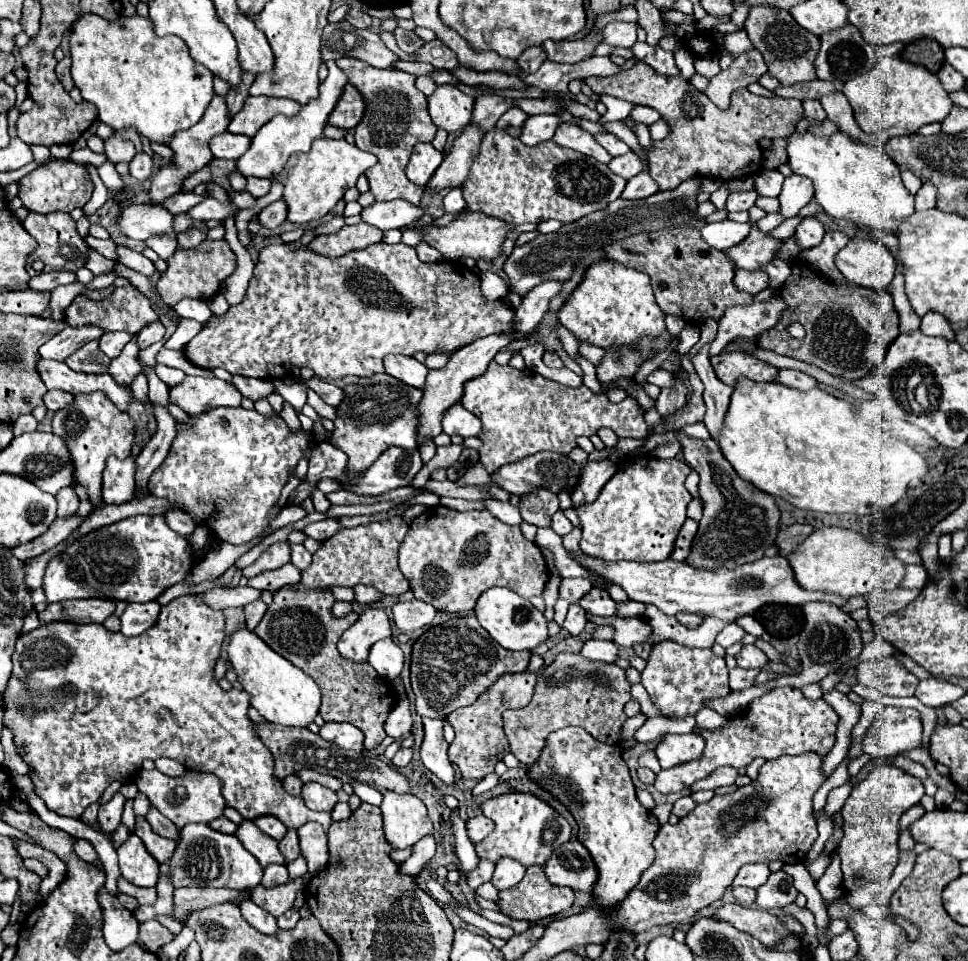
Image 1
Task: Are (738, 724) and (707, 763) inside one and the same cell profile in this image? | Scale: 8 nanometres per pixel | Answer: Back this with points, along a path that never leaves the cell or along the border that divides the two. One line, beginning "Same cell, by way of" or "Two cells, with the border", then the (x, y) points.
Same cell, by way of (723, 740), (716, 760)

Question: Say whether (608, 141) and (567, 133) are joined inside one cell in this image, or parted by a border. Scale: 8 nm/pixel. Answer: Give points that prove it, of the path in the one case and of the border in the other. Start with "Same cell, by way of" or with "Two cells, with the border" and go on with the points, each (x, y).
Two cells, with the border (593, 135), (595, 141), (612, 157)

